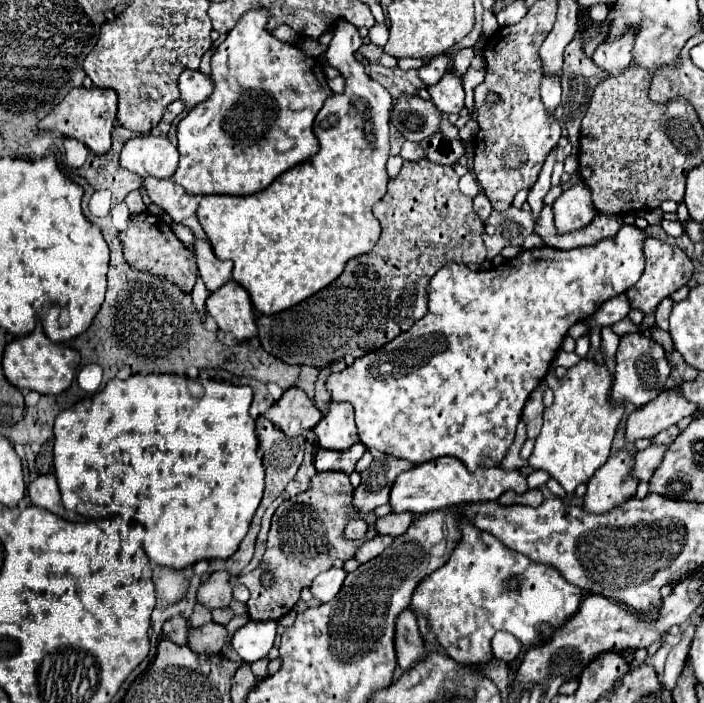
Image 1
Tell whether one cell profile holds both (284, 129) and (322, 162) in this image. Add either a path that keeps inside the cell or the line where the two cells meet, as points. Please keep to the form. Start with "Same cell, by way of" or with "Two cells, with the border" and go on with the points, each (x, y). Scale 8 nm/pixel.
Two cells, with the border (297, 166), (298, 164), (308, 162), (310, 158), (313, 158), (320, 151), (319, 140), (318, 138), (316, 138), (313, 128)

